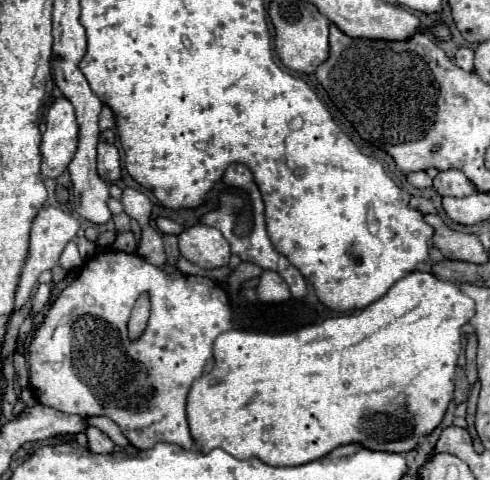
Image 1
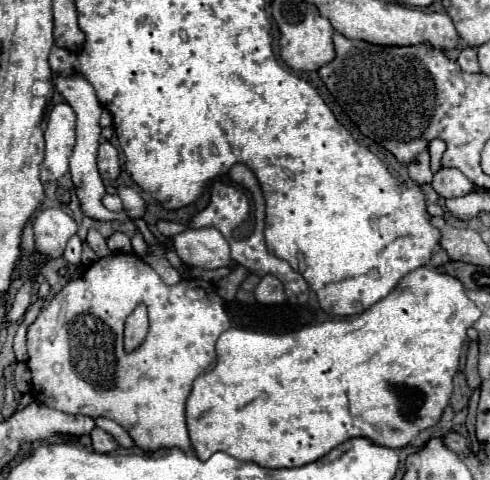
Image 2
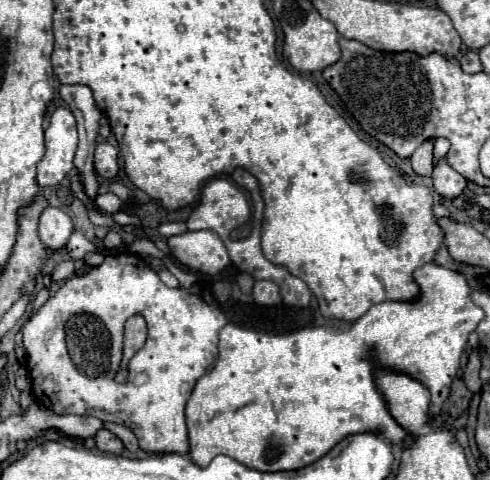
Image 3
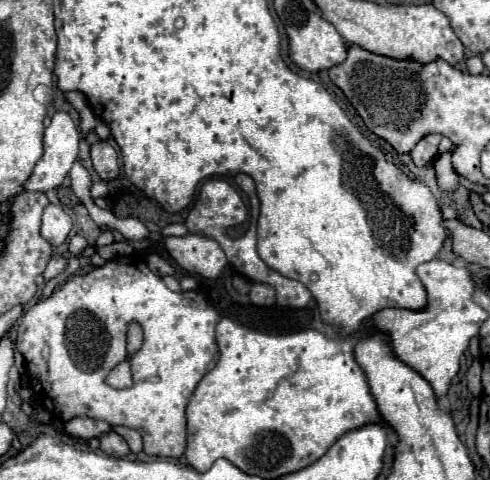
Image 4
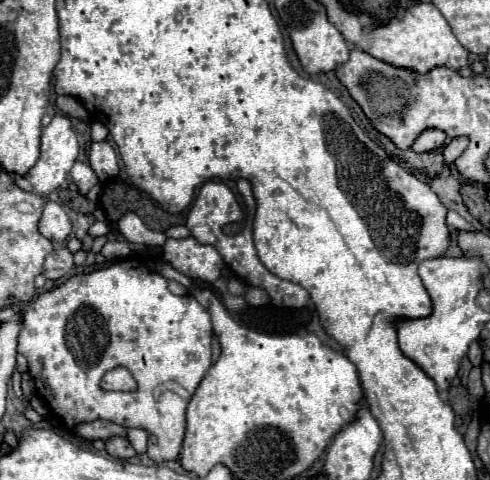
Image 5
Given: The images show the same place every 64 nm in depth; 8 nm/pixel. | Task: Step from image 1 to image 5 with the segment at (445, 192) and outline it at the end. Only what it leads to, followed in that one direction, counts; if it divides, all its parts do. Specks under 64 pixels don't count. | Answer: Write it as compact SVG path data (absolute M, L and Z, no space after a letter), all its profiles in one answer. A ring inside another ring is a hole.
M452 138L452 142L444 148L444 164L450 166L468 146L468 138Z

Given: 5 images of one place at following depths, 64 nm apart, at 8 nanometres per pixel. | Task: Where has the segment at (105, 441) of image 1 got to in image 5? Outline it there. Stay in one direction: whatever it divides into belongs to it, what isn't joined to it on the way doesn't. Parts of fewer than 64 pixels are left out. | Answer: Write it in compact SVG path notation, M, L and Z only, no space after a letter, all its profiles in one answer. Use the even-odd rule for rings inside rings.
M112 436L112 438L108 438L104 444L106 444L106 452L108 452L112 458L126 460L126 458L136 456L134 448L128 444L128 440L126 440L124 436Z

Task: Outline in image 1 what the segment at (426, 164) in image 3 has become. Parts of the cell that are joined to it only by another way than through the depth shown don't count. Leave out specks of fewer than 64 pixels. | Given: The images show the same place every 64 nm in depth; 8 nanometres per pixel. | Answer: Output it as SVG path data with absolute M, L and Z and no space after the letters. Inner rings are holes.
M412 172L412 174L408 174L408 182L410 182L410 186L414 186L414 188L418 188L418 190L422 190L422 188L430 188L432 186L432 180L428 178L428 174L426 172Z

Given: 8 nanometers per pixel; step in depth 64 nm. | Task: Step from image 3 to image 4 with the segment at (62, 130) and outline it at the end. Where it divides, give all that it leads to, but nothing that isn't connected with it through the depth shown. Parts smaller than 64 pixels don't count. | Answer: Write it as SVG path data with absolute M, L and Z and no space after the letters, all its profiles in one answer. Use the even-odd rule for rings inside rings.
M56 112L44 130L44 156L26 182L28 192L58 188L78 158L80 134L68 112Z

